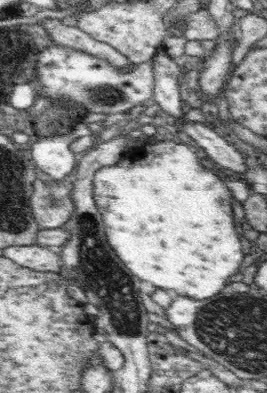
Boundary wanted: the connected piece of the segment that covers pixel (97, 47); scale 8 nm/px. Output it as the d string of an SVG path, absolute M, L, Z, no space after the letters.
M46 19L42 23L48 34L50 34L52 41L57 45L63 45L92 57L97 57L120 70L126 69L126 67L128 67L126 71L135 69L135 65L132 66L131 60L125 55L117 52L111 45L94 40L76 26L63 25L61 21L56 19Z

